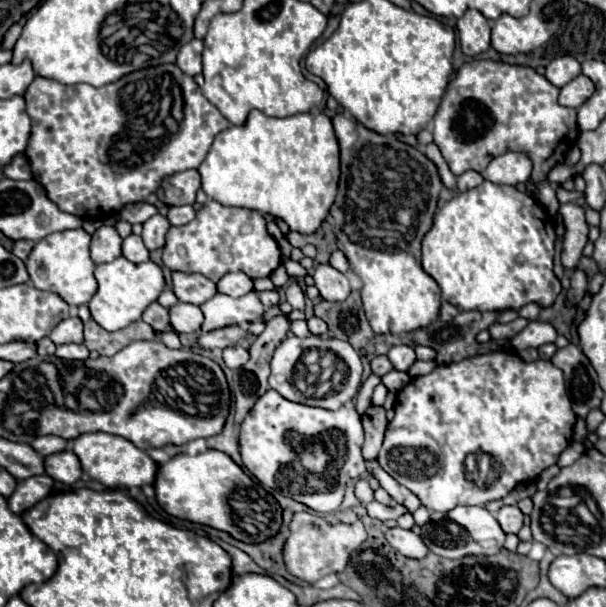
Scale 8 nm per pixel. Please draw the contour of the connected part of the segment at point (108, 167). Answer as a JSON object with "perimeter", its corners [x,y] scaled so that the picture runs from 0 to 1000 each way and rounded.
{"perimeter":[[[290,105],[224,115],[165,145],[149,138],[109,142],[63,125],[46,142],[40,165],[43,185],[53,194],[43,257],[50,264],[56,297],[73,306],[79,326],[102,349],[125,353],[132,359],[149,349],[191,353],[208,336],[238,333],[261,313],[274,290],[327,277],[347,250],[347,234],[380,208],[380,201],[337,161],[320,129],[300,122]]]}

